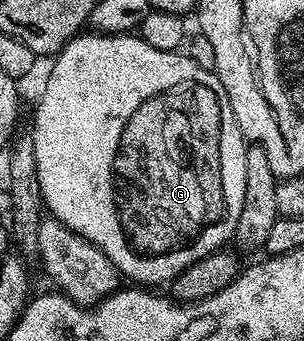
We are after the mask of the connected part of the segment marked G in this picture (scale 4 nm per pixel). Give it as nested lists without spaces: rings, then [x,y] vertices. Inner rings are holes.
[[[94,30],[84,31],[74,36],[71,41],[54,57],[52,72],[49,74],[48,86],[44,96],[34,105],[35,153],[37,154],[37,178],[39,194],[52,217],[96,244],[113,262],[120,277],[129,279],[139,286],[166,285],[175,279],[181,270],[193,262],[205,258],[210,252],[220,251],[226,240],[235,234],[237,218],[241,218],[241,202],[245,202],[245,154],[249,147],[242,130],[233,118],[233,106],[229,106],[229,94],[221,86],[218,76],[209,68],[197,66],[190,55],[182,51],[166,52],[149,46],[138,34],[104,34]]]

